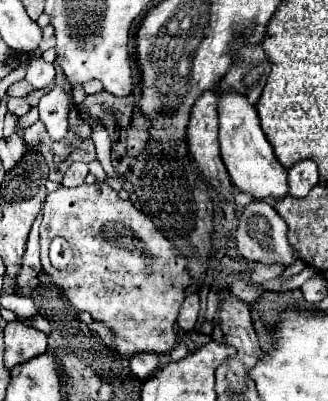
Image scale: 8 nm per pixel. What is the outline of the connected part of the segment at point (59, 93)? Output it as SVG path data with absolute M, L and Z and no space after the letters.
M54 86L48 94L40 98L38 110L40 110L40 120L44 122L48 136L52 140L62 140L68 132L68 108L70 108L70 96L62 86Z

